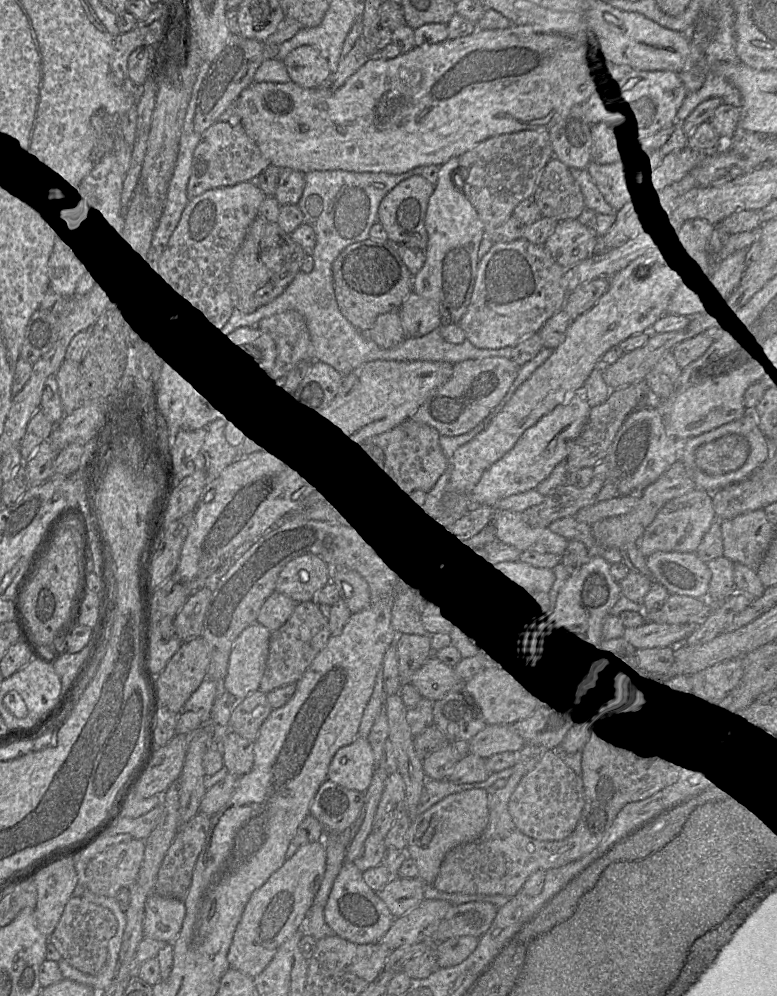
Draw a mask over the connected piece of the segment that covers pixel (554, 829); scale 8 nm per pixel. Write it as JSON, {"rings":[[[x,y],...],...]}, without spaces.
{"rings":[[[548,749],[511,795],[509,812],[518,829],[525,835],[537,840],[561,840],[574,831],[584,804],[582,776],[564,762],[559,749]]]}

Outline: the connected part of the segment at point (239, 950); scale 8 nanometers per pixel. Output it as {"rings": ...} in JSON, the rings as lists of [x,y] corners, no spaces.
{"rings":[[[323,839],[304,844],[252,893],[227,954],[231,968],[254,978],[266,968],[284,941],[302,928],[302,922],[324,877],[326,858],[327,849]]]}

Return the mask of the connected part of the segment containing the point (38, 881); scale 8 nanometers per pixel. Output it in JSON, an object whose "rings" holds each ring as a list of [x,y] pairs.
{"rings":[[[66,858],[43,869],[34,878],[37,902],[34,918],[37,928],[50,937],[78,884],[74,858]]]}

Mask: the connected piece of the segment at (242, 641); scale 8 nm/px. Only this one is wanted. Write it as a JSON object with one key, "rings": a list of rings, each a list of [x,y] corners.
{"rings":[[[255,621],[232,645],[224,688],[237,700],[259,689],[269,653],[270,630]]]}

